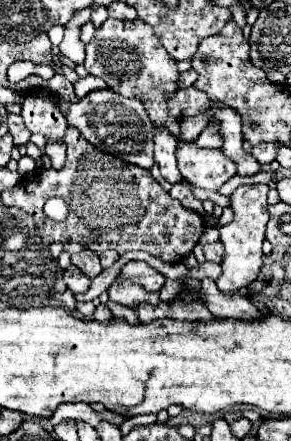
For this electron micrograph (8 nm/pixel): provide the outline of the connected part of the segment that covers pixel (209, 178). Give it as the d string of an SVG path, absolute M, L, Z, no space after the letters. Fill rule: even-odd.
M179 143L177 163L191 185L207 191L219 191L237 173L235 163L225 159L219 149L201 149L195 143Z

